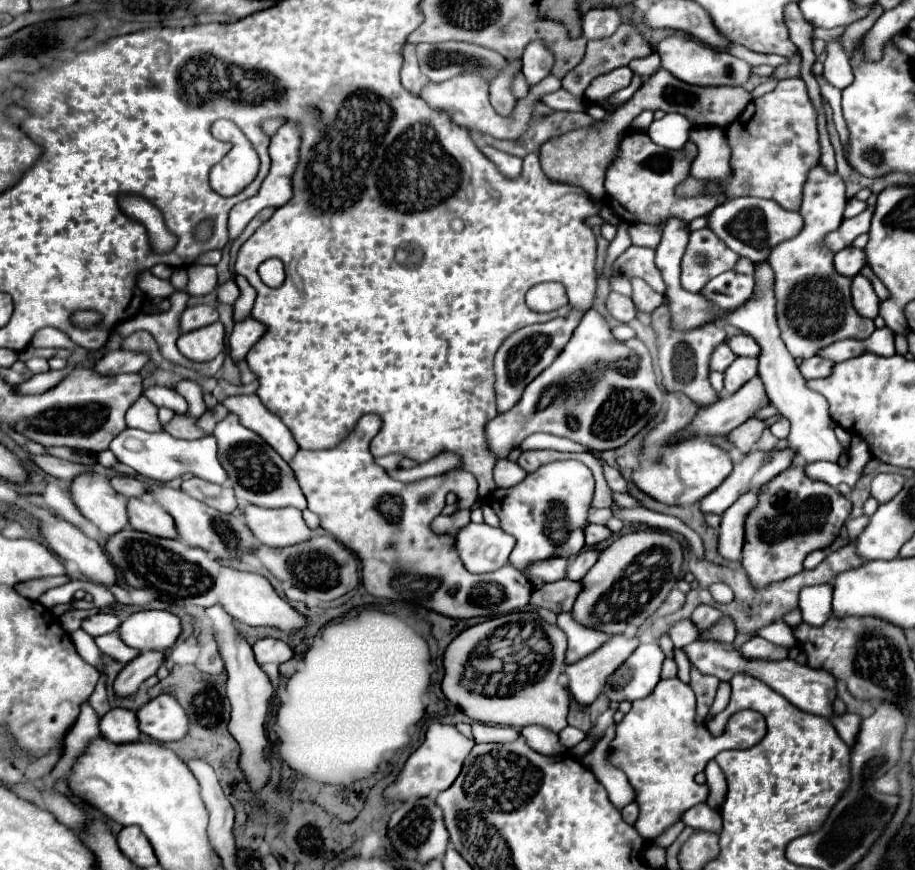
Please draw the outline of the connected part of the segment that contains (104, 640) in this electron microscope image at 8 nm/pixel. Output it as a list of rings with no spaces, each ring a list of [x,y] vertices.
[[[108,633],[108,635],[102,635],[102,637],[96,637],[96,645],[100,647],[100,651],[104,655],[110,655],[112,659],[122,661],[122,663],[130,663],[134,657],[140,655],[138,649],[124,645],[124,641],[120,639],[118,633]]]

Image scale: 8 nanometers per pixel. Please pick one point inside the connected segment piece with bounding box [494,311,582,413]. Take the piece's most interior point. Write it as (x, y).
(524, 355)

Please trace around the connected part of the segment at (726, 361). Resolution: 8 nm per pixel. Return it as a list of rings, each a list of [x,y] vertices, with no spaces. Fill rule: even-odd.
[[[722,343],[716,347],[716,351],[712,353],[712,361],[710,361],[710,369],[712,371],[726,371],[728,365],[732,365],[732,361],[736,359],[738,355],[732,353],[732,349],[728,347],[728,343]]]

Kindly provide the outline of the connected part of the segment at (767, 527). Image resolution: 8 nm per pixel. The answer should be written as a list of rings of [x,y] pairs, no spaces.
[[[792,465],[788,471],[782,471],[772,481],[768,481],[768,485],[762,485],[758,489],[758,503],[752,509],[752,513],[746,515],[744,521],[744,547],[742,547],[740,563],[748,573],[748,579],[758,589],[762,589],[764,585],[770,585],[770,581],[784,581],[800,573],[804,569],[802,561],[808,553],[816,549],[826,551],[834,543],[850,511],[852,511],[852,503],[844,495],[840,495],[834,487],[824,485],[822,481],[808,481],[808,477],[804,477],[802,467]]]

